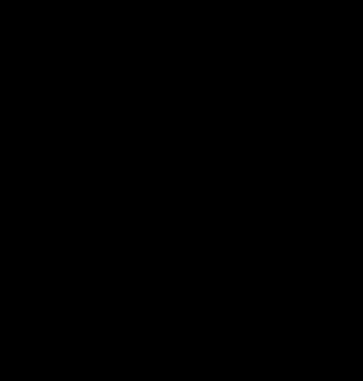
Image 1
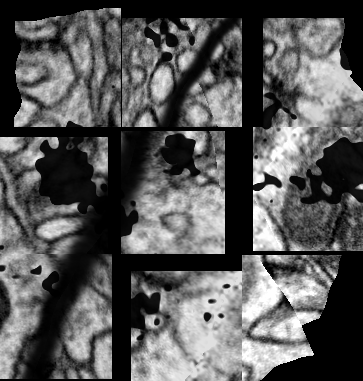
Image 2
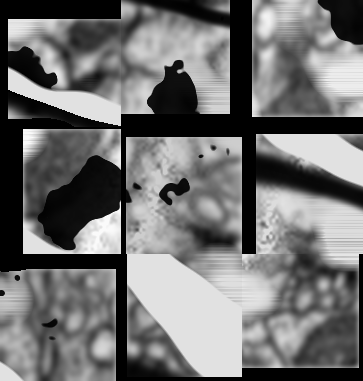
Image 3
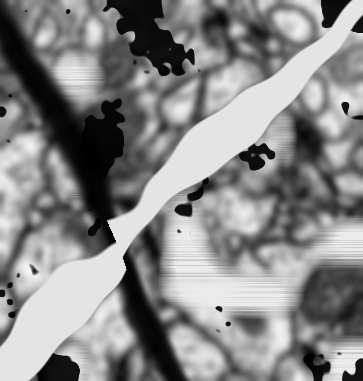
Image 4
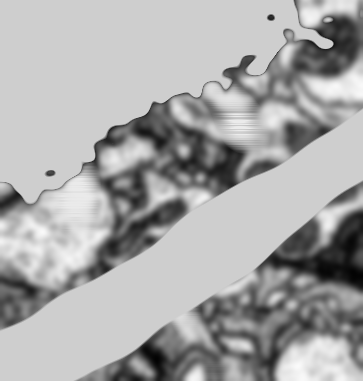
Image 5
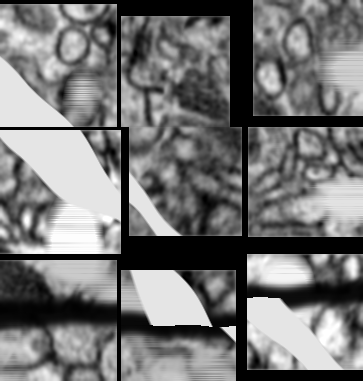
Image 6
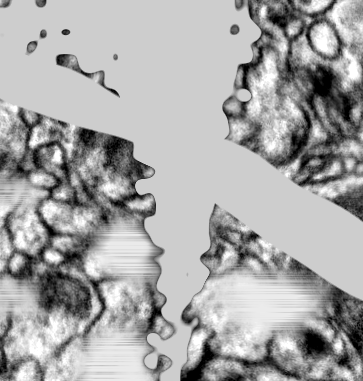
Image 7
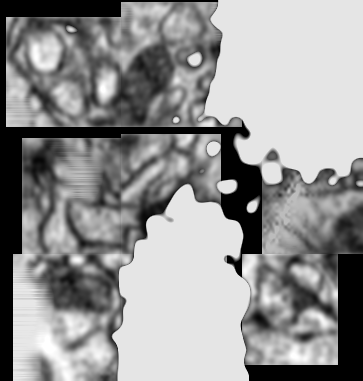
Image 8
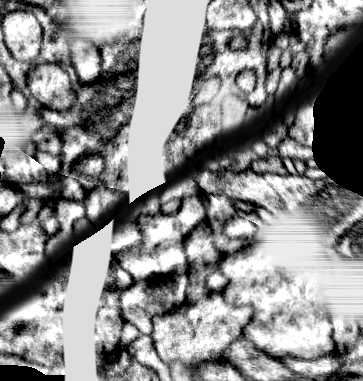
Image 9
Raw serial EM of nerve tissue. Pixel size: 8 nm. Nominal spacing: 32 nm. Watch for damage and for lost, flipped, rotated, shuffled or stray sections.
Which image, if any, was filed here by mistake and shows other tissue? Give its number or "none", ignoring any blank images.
5

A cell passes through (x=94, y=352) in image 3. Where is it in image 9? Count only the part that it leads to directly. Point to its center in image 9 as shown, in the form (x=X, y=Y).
(x=85, y=56)

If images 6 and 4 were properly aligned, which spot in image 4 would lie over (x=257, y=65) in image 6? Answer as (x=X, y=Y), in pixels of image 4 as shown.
(x=80, y=52)

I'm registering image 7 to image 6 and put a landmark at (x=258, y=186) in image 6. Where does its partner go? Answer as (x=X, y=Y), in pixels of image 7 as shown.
(x=111, y=205)

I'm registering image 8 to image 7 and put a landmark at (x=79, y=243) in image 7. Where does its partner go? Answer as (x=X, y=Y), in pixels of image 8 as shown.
(x=107, y=249)

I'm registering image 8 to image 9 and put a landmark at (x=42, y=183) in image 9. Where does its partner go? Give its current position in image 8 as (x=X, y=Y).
(x=33, y=157)

